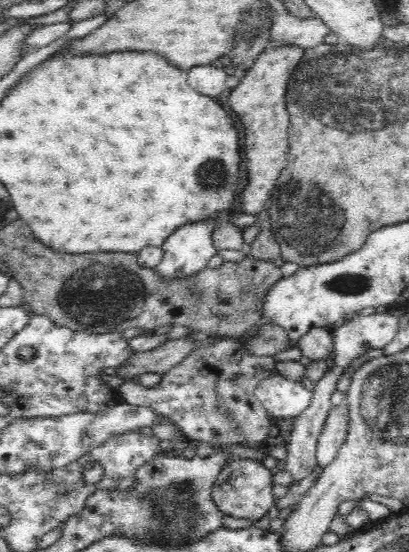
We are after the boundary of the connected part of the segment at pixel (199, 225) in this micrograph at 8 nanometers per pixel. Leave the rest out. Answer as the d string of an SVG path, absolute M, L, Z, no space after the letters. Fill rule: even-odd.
M200 219L178 226L166 237L161 249L163 258L154 269L164 279L185 279L202 269L217 254L212 238L216 220Z

